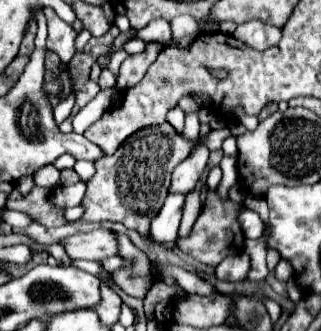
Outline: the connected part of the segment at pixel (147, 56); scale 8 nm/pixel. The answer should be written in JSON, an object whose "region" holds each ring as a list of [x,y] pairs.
{"region":[[[149,42],[147,44],[147,50],[143,54],[133,54],[133,56],[127,56],[121,64],[121,72],[117,76],[117,90],[123,94],[125,90],[133,88],[141,78],[143,78],[143,72],[147,72],[147,68],[155,62],[157,54],[161,52],[161,44],[155,44],[155,42]]]}

